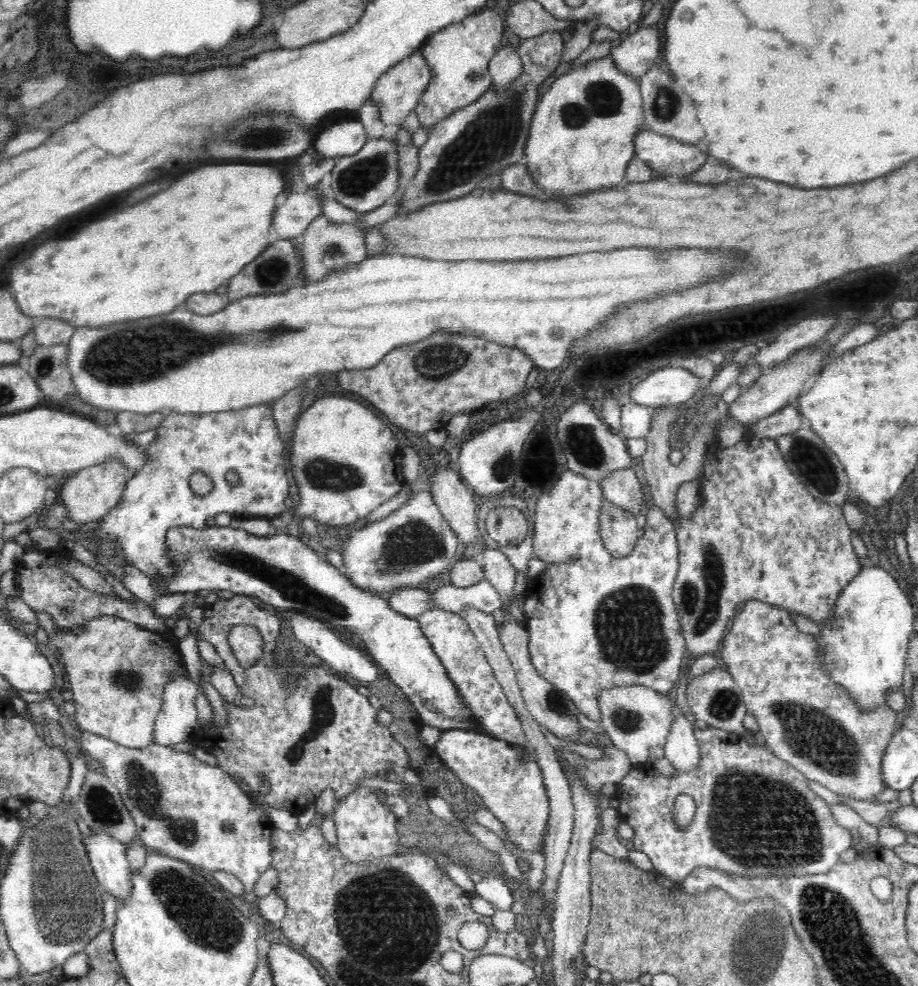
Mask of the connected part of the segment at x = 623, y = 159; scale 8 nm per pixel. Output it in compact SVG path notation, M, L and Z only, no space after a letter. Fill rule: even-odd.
M611 55L589 60L582 64L582 66L564 73L551 84L548 90L541 96L533 117L532 126L530 126L527 138L525 150L527 158L524 165L540 188L545 190L545 192L549 192L549 194L588 194L589 191L600 190L600 188L614 187L621 180L624 181L628 162L635 157L635 138L638 136L639 130L644 129L645 119L642 94L639 89L639 77L624 74L619 67L615 66L614 58Z

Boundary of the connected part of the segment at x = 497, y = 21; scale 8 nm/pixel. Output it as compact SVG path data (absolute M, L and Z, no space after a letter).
M484 8L476 15L468 15L464 17L464 20L438 30L421 46L419 51L423 54L433 72L433 76L427 84L427 89L424 91L423 98L415 108L422 128L432 128L438 122L451 116L456 110L473 104L480 96L486 93L492 85L492 77L488 70L489 62L496 54L496 51L502 47L502 37L505 29L506 24L502 17L495 11Z

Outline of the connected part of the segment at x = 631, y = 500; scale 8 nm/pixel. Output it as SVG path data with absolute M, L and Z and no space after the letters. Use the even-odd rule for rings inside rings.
M632 468L614 470L600 480L604 498L630 514L646 513L642 509L642 483Z

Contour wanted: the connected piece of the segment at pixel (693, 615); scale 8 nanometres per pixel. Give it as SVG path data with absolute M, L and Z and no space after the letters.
M775 439L738 441L734 450L728 450L720 462L716 462L716 452L712 452L704 470L730 472L732 468L740 468L740 474L714 476L714 480L702 486L702 504L692 518L678 518L673 523L679 564L672 597L691 660L716 651L730 618L735 617L742 602L764 602L788 613L802 614L818 625L824 624L836 612L840 594L862 568L842 511L818 501L806 490L788 467Z

